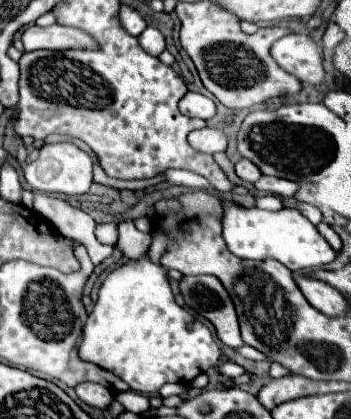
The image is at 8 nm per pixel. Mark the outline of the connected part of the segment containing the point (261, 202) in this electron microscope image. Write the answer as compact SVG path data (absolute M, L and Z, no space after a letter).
M267 195L267 197L257 197L257 207L259 209L269 209L269 211L275 211L275 209L283 209L283 205L281 205L281 201L277 199L277 197L271 197L271 195Z

